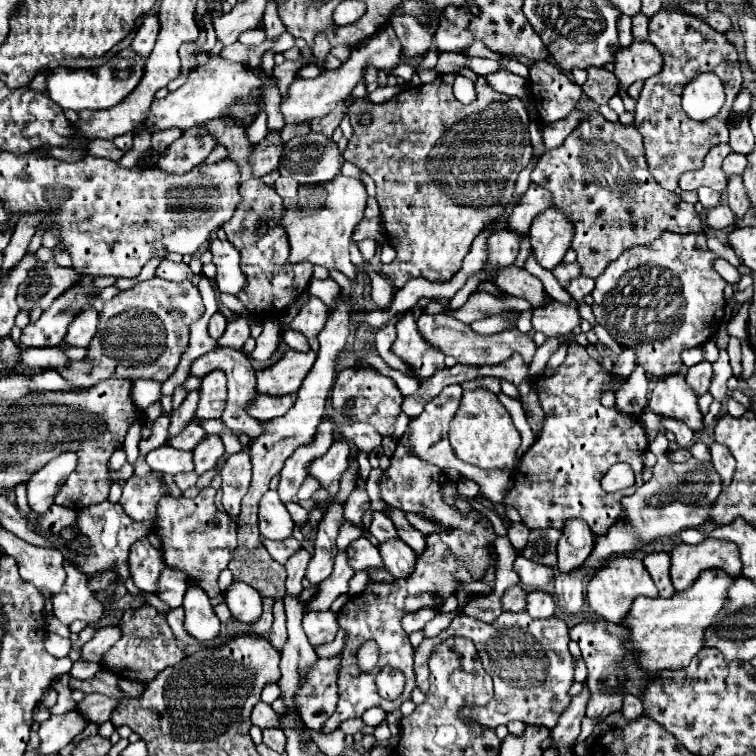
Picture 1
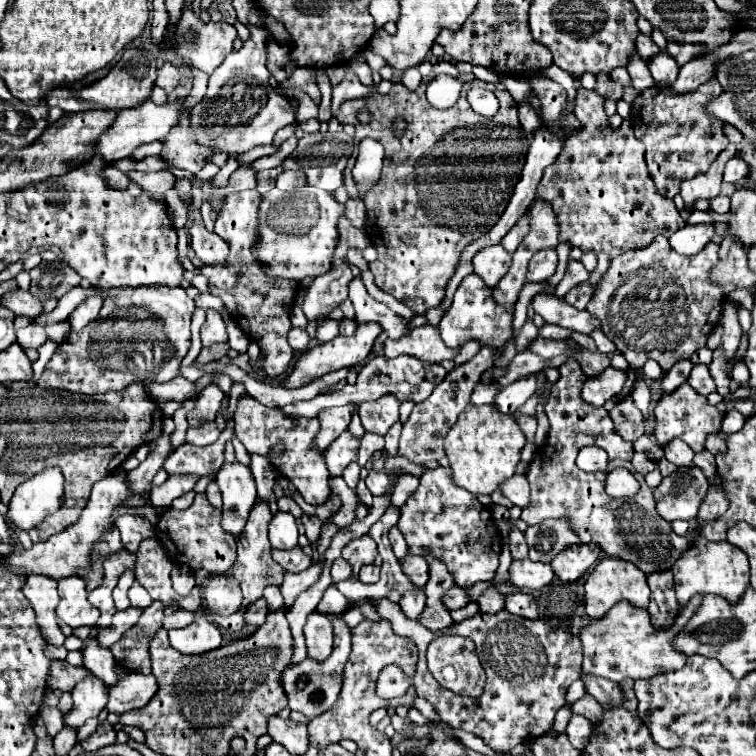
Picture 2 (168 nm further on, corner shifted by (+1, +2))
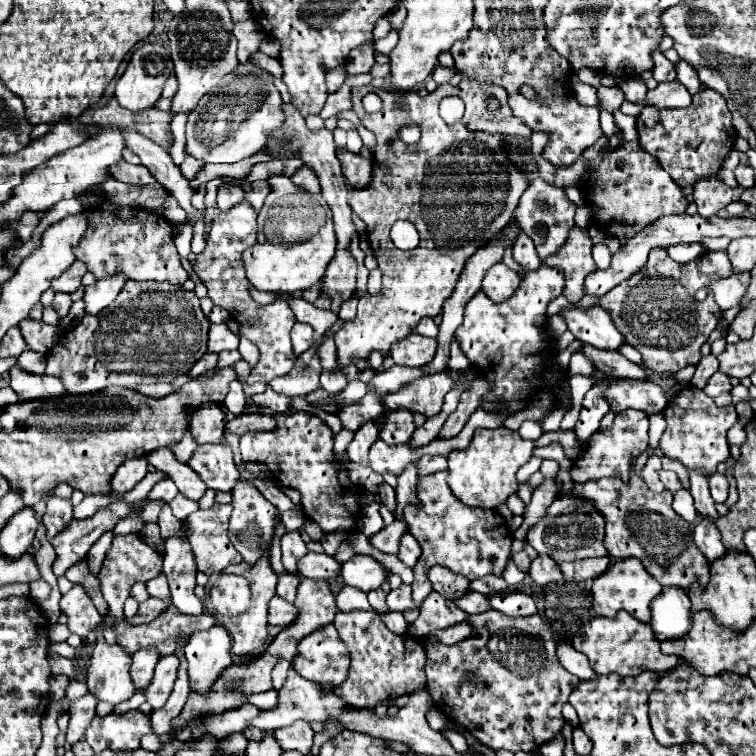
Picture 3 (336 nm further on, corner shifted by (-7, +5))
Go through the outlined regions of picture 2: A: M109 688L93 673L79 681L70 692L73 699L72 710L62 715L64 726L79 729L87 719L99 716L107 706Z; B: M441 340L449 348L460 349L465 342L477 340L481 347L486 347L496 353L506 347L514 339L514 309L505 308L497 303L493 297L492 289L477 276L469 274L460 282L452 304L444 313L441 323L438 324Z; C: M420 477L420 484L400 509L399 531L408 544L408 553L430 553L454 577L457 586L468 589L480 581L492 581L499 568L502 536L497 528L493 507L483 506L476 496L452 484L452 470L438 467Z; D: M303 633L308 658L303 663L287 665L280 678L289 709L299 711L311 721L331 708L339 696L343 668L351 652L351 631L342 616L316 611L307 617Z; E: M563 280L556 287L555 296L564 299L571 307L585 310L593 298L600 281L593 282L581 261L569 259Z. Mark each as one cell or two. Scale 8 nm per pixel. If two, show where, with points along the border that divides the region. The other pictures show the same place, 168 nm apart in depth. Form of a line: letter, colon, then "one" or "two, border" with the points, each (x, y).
A: one
B: one
C: one
D: two, border (328, 615), (327, 619), (331, 624), (334, 635), (329, 657), (322, 662), (307, 658)
E: two, border (589, 279), (587, 278), (577, 283), (564, 298)

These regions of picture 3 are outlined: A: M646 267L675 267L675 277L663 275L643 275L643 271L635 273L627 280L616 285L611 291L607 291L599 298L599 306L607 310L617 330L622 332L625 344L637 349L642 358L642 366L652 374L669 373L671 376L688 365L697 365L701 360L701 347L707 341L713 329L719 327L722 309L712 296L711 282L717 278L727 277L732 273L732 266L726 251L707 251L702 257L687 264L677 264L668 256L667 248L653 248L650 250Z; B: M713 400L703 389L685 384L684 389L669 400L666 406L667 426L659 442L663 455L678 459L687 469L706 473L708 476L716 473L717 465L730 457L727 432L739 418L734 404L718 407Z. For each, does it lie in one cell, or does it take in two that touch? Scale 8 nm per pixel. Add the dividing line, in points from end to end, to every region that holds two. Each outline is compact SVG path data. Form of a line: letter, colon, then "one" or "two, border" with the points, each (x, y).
A: one
B: one

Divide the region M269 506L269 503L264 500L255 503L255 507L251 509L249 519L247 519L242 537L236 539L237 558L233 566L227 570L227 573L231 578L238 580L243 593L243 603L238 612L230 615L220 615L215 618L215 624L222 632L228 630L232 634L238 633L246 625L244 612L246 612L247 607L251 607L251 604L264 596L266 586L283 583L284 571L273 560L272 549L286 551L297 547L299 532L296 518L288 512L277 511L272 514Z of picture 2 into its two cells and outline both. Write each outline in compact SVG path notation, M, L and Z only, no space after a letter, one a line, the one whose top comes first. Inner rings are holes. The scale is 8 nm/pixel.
M259 500L255 503L255 507L251 509L249 519L242 537L236 539L237 558L235 563L227 573L231 578L238 580L241 591L243 593L242 607L238 612L230 615L220 615L215 618L215 624L223 632L228 630L229 633L238 633L245 625L244 612L251 604L260 600L264 596L266 586L281 585L283 583L284 571L275 563L272 557L272 546L268 537L268 527L272 518L272 512L269 510L269 503Z
M277 511L273 514L268 527L272 549L286 551L297 547L299 538L297 525L296 518L288 512Z

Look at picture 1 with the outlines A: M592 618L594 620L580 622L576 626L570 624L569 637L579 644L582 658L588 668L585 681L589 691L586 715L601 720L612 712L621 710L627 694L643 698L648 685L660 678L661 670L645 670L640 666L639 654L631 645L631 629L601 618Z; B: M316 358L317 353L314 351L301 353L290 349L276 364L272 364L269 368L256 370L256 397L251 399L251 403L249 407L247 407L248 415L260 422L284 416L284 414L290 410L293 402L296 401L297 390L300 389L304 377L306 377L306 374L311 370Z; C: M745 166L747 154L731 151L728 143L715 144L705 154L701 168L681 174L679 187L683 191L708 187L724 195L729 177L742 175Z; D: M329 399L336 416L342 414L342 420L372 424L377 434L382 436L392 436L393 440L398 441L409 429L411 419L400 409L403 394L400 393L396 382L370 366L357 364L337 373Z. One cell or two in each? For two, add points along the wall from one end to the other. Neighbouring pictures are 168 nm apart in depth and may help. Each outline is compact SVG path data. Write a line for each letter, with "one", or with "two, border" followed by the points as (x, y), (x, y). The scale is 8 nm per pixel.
A: one
B: two, border (256, 393), (261, 392), (269, 395), (296, 393)
C: two, border (731, 151), (723, 158), (721, 164), (723, 172), (728, 177)
D: two, border (401, 411), (393, 422), (394, 429), (392, 435)

